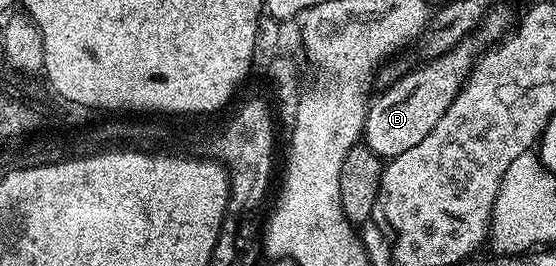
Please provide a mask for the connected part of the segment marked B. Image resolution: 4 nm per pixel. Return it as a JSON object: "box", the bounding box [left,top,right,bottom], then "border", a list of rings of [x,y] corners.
{"box":[362,41,477,160],"border":[[[465,41],[449,52],[432,57],[432,62],[401,75],[376,102],[374,99],[368,105],[362,141],[375,155],[384,160],[396,158],[401,152],[409,152],[413,144],[421,144],[433,132],[437,120],[445,116],[449,104],[453,104],[457,92],[471,75],[477,61],[473,43]]]}

